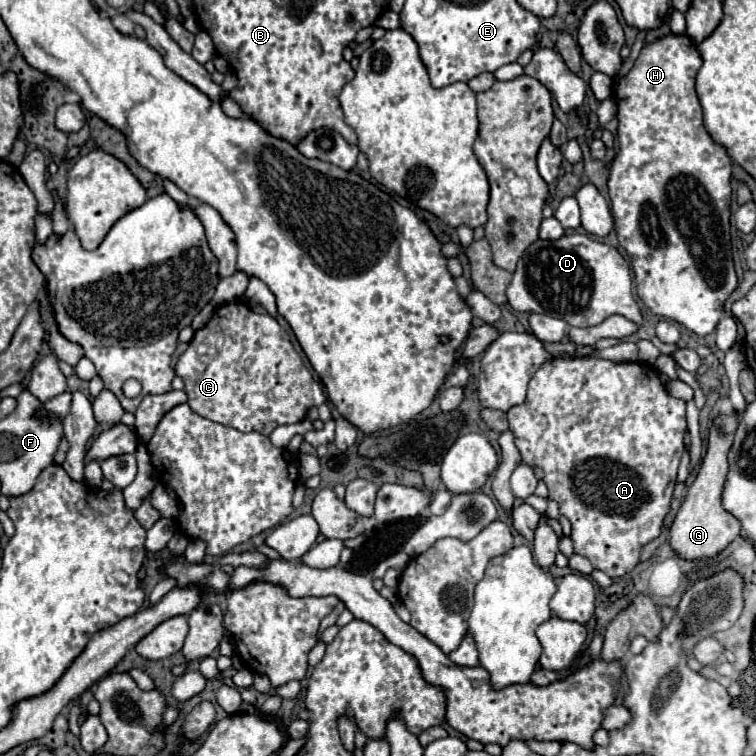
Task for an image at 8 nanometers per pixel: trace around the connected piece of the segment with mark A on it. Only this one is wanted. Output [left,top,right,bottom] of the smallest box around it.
[508,358,686,578]

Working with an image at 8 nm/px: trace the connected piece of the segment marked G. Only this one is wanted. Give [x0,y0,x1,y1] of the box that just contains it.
[668,412,740,560]

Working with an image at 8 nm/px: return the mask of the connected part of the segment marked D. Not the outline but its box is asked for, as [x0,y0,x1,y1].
[506,234,642,326]

